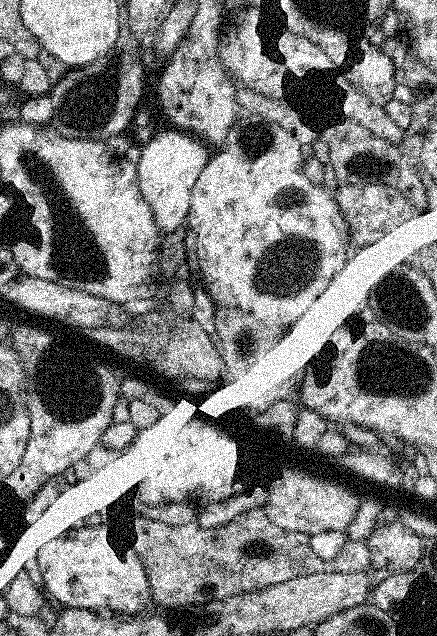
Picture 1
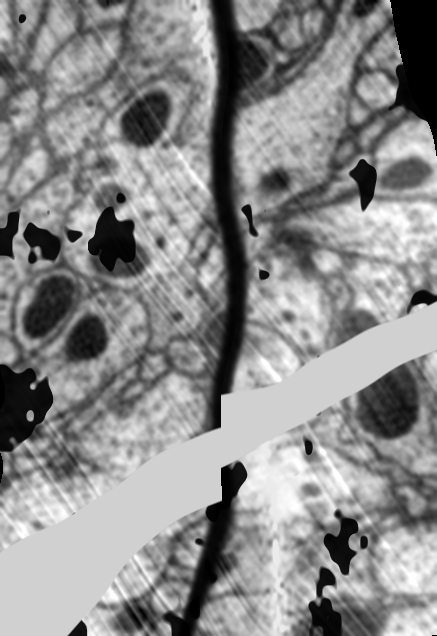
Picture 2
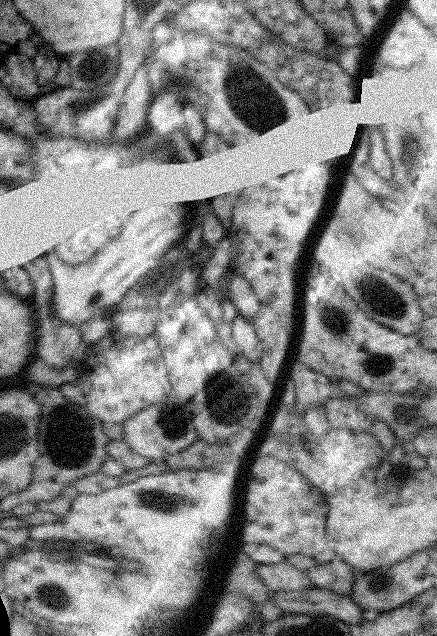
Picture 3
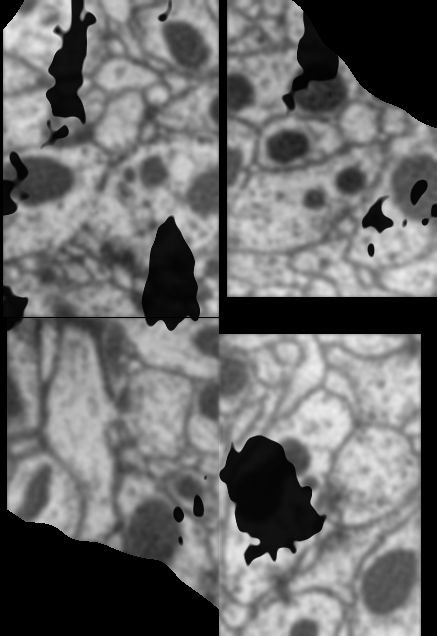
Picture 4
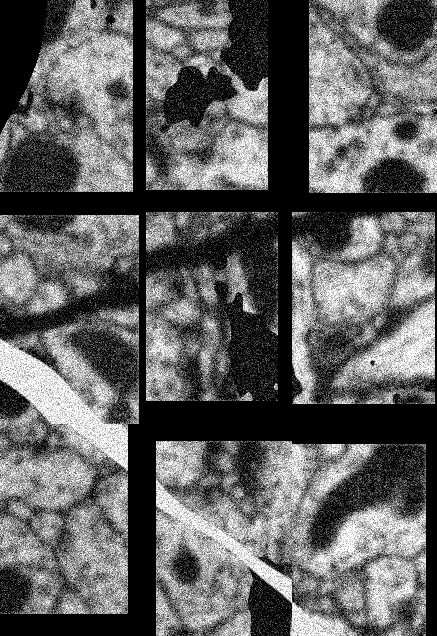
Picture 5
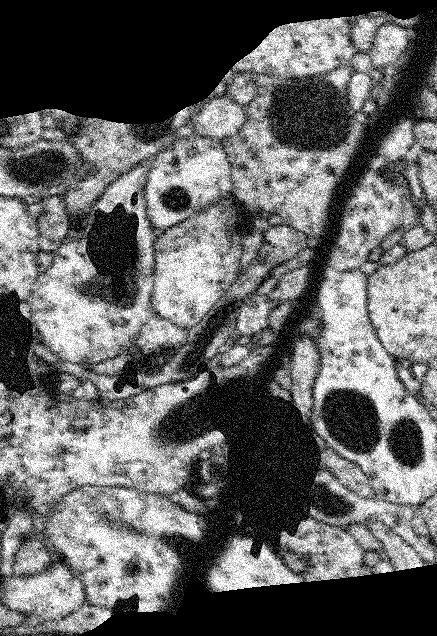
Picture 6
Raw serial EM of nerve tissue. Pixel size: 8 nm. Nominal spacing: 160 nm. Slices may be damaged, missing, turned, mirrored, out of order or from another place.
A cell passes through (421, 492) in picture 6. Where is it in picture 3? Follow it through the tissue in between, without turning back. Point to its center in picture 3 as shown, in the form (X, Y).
(149, 522)

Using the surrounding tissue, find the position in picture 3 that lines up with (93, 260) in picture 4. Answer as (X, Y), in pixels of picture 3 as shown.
(215, 207)

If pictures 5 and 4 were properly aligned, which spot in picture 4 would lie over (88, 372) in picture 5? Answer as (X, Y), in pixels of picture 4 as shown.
(194, 163)

